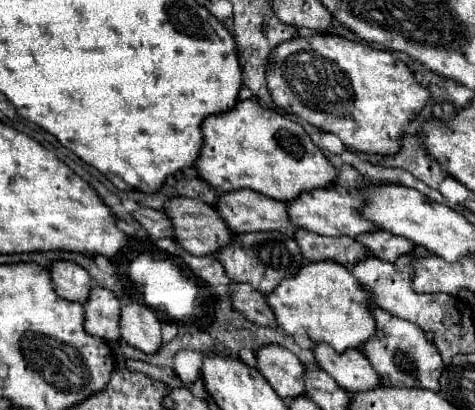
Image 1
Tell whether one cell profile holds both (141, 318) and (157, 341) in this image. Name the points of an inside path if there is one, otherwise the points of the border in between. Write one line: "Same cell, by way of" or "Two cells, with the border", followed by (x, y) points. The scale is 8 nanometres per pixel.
Same cell, by way of (151, 328)

